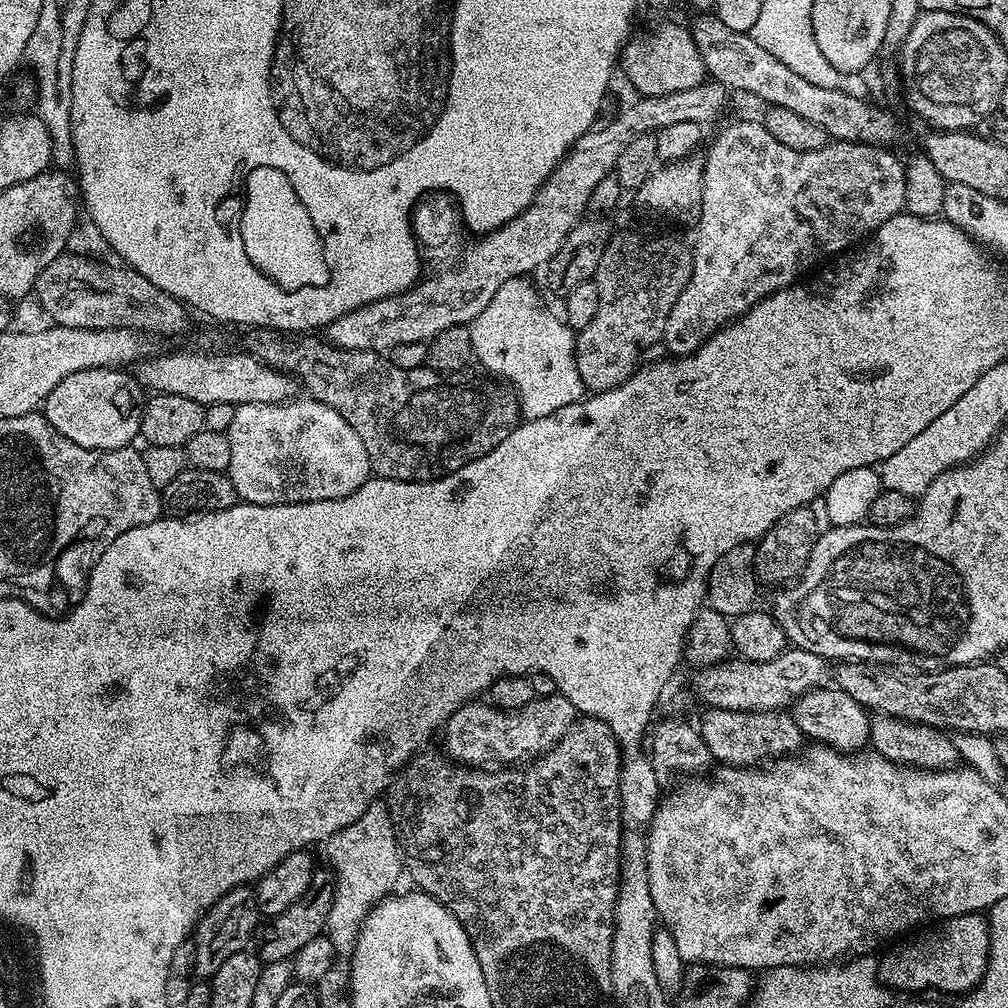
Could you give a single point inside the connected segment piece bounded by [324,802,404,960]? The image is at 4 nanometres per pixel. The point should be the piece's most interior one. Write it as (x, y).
(366, 857)

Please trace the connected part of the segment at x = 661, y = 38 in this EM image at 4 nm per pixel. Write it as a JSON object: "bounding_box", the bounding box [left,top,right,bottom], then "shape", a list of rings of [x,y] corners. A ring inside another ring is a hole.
{"bounding_box":[618,24,706,96],"shape":[[[660,24],[656,33],[633,35],[624,45],[618,60],[622,72],[624,68],[625,78],[637,88],[640,96],[678,94],[678,90],[690,90],[706,80],[702,54],[698,54],[698,46],[694,46],[691,31],[687,27],[679,28],[676,24]]]}

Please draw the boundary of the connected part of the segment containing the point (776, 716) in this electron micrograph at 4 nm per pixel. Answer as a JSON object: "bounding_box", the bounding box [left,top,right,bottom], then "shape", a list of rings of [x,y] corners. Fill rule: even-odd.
{"bounding_box":[698,707,806,768],"shape":[[[711,707],[706,712],[701,724],[698,724],[699,734],[713,759],[729,767],[750,768],[764,759],[767,761],[795,755],[806,742],[795,720],[782,710],[730,711]]]}

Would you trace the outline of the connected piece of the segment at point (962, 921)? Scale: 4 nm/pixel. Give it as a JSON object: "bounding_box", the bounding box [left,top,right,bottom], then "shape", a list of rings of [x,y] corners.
{"bounding_box":[879,913,988,996],"shape":[[[983,913],[952,916],[948,920],[939,921],[926,931],[928,932],[920,932],[893,943],[887,949],[889,952],[884,957],[879,957],[880,984],[904,994],[914,994],[917,993],[914,992],[916,990],[938,990],[958,996],[973,990],[988,967],[987,917]]]}

